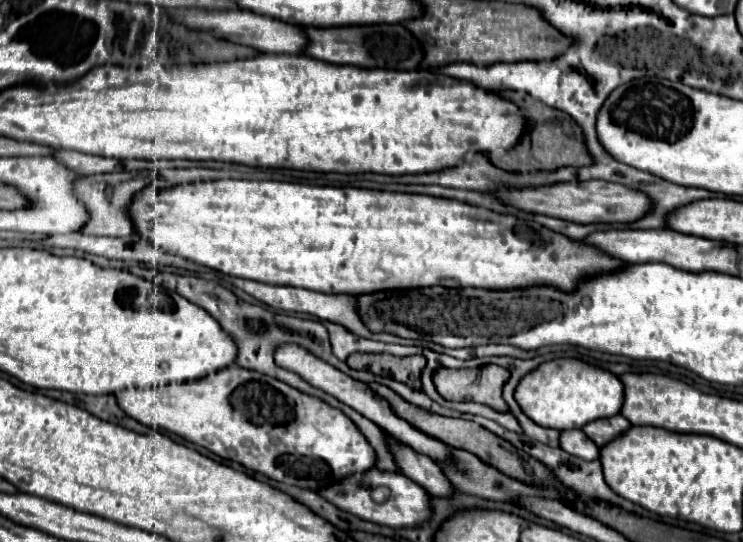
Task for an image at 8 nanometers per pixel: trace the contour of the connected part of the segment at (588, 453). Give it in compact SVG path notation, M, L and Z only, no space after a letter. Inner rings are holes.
M562 431L560 433L560 447L580 459L594 461L600 457L600 449L582 433L582 431Z

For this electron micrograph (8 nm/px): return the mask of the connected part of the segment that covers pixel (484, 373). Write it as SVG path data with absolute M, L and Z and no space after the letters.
M482 365L476 369L438 367L434 385L448 401L476 401L496 411L508 411L502 399L502 387L510 373L498 365Z

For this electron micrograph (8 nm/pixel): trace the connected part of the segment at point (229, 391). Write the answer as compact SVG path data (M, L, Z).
M236 365L216 371L216 375L208 375L208 379L198 379L192 383L170 383L164 387L120 391L116 399L120 399L120 407L128 411L128 417L136 419L138 423L170 431L222 459L230 459L246 469L258 471L268 479L312 491L328 487L346 475L366 471L374 467L376 461L376 455L364 435L340 409L334 409L316 397L304 395L302 391L296 391L278 379Z

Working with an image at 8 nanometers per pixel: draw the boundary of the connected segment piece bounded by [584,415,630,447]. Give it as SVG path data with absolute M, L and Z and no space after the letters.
M616 415L616 417L608 417L608 419L596 419L596 423L588 423L588 427L584 427L584 433L598 447L604 447L608 441L612 441L614 437L624 433L628 427L630 427L628 419L622 415Z

